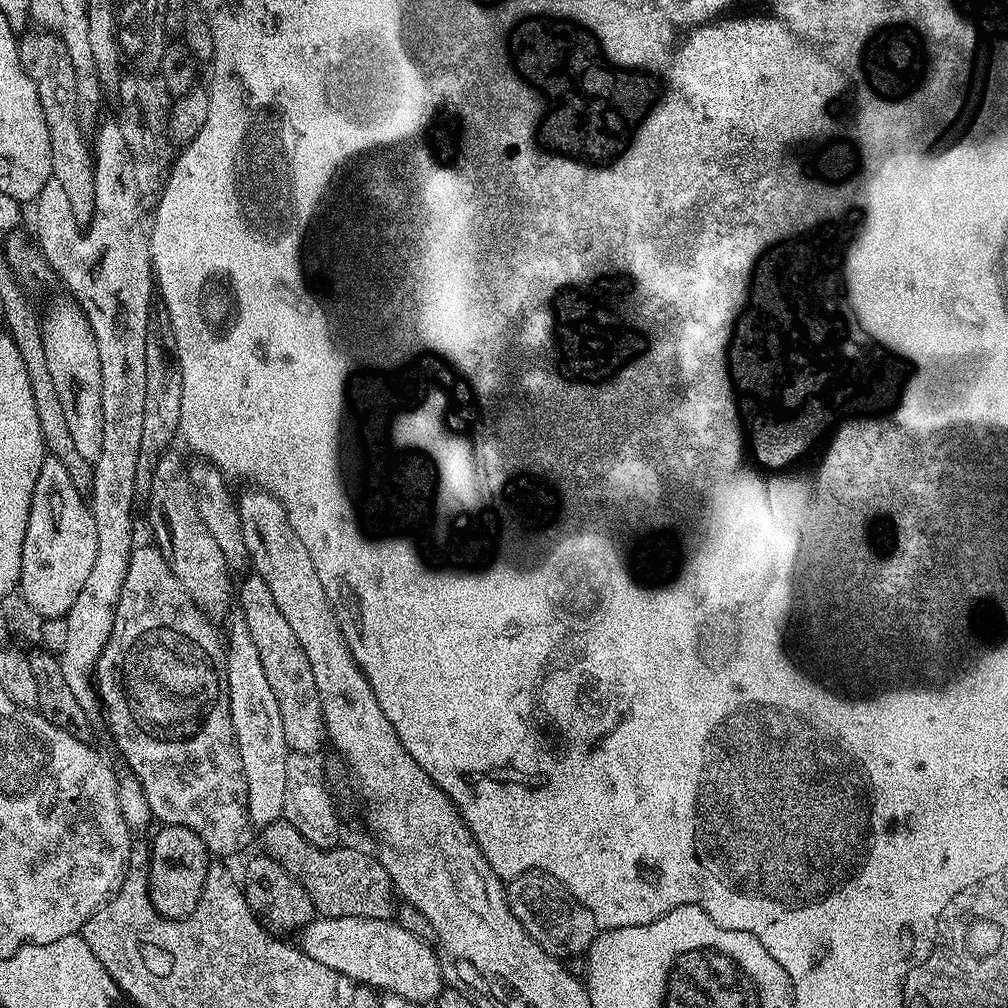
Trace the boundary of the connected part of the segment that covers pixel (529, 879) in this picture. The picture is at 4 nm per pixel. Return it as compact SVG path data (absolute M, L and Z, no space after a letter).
M529 870L521 872L519 876L511 877L506 884L508 905L518 918L518 922L526 930L526 934L535 940L545 950L564 948L567 944L583 949L592 943L593 933L584 932L584 927L590 924L589 917L582 914L571 896L552 879L551 876Z

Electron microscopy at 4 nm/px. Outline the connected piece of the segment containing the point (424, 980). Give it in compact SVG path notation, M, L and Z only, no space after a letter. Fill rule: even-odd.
M321 915L319 918L313 918L308 921L302 928L302 931L299 933L300 940L298 939L299 947L309 956L314 958L314 962L318 962L322 966L326 966L331 972L339 974L341 977L349 976L352 980L360 980L356 982L364 983L368 986L373 986L375 989L384 988L380 990L385 990L387 993L390 993L394 996L401 996L407 1000L412 1001L413 1005L420 1006L420 1004L431 1005L435 1001L436 996L440 993L446 985L444 982L444 975L440 969L440 959L437 956L437 953L433 951L431 947L428 948L411 932L408 928L403 928L400 924L395 924L395 919L389 918L387 920L379 920L373 916L325 916Z

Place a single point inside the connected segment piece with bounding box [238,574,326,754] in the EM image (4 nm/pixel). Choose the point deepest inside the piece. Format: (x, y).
(287, 669)

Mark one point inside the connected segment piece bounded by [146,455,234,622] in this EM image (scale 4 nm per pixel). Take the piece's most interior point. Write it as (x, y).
(196, 560)

